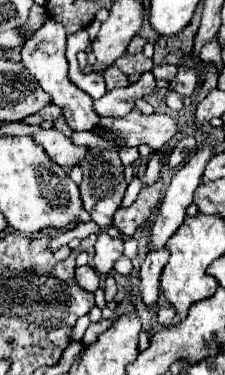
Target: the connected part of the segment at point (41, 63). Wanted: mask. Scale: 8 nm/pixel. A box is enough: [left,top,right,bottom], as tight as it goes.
[21,18,99,134]

